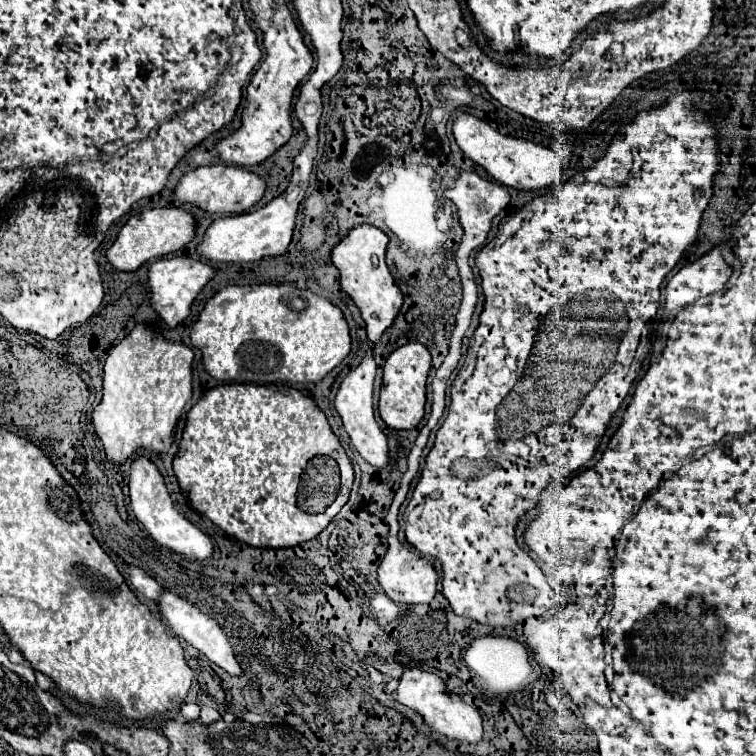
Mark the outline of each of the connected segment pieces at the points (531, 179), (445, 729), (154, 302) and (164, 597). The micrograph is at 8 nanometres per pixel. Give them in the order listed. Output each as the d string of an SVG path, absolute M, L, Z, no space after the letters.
M459 113L459 117L453 121L453 135L457 145L463 149L463 153L469 159L481 165L499 183L515 189L529 191L529 189L541 189L557 183L561 177L561 169L557 169L557 158L562 157L567 161L561 151L553 151L553 149L549 151L526 139L505 137L493 129L487 121L471 113Z
M407 669L403 673L403 677L399 679L399 687L397 687L397 701L409 709L413 709L415 713L419 713L425 721L425 725L435 731L437 735L443 735L447 739L455 739L459 743L479 743L483 737L483 725L481 725L481 715L475 707L469 707L467 703L463 703L457 695L449 695L445 691L443 681L433 675L433 673L425 673L421 669Z
M169 257L159 259L147 269L149 287L151 287L151 307L159 315L159 319L167 325L167 329L175 329L191 309L193 299L199 295L203 285L213 277L213 267L193 257Z
M161 591L159 599L157 599L157 607L159 607L161 617L167 619L171 631L177 637L185 639L189 645L193 645L195 649L199 649L205 657L209 657L215 665L223 667L227 673L231 673L231 675L239 675L241 673L241 667L239 667L239 663L237 663L237 659L233 655L233 649L231 649L231 645L229 645L223 629L211 617L203 615L195 605L187 603L185 599L181 599L181 597L177 597L177 595L169 593L169 591Z

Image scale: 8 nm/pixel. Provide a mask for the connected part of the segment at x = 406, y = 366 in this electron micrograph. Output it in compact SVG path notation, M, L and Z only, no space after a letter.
M421 343L397 347L383 365L383 385L379 395L379 415L391 429L413 429L425 413L425 381L431 369L431 355Z

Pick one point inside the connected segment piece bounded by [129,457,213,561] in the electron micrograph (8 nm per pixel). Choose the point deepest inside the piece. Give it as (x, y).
(150, 501)

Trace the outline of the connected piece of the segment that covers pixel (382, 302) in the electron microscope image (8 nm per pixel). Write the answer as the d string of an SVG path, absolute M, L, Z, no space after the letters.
M357 225L331 251L331 261L333 261L335 269L339 271L341 287L359 307L363 321L367 323L369 341L373 341L373 343L379 341L381 333L393 323L393 319L403 303L403 295L397 289L391 273L385 265L387 243L389 243L389 239L381 229L377 229L373 225Z

